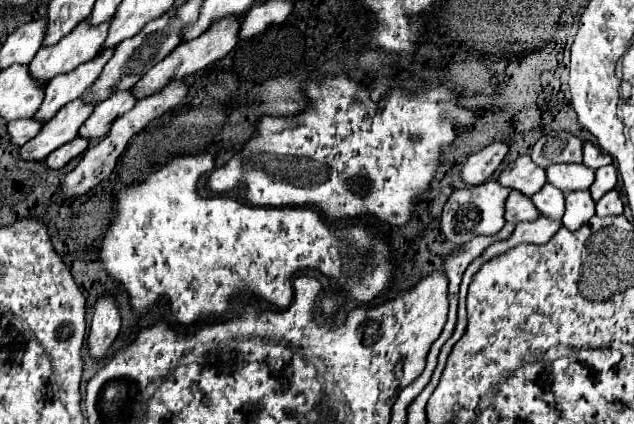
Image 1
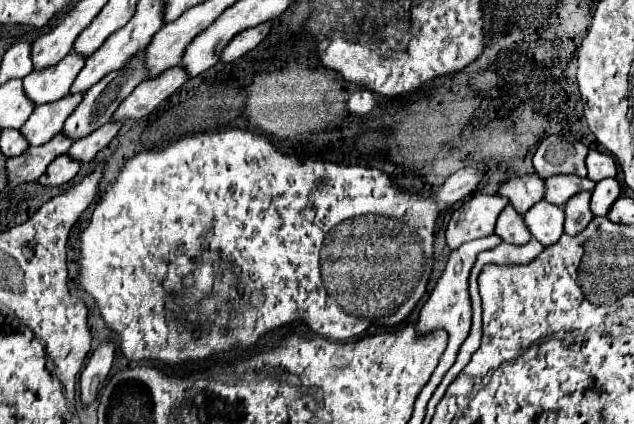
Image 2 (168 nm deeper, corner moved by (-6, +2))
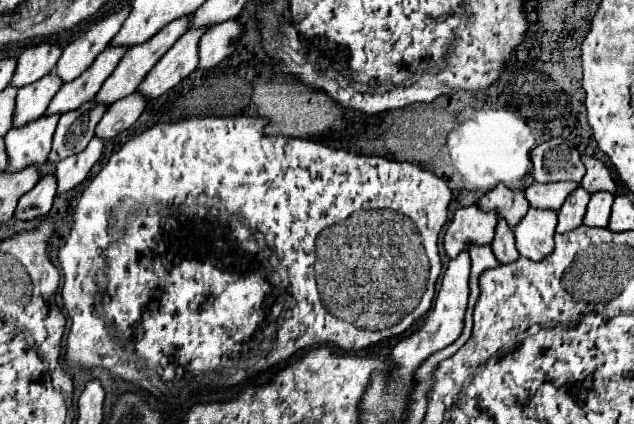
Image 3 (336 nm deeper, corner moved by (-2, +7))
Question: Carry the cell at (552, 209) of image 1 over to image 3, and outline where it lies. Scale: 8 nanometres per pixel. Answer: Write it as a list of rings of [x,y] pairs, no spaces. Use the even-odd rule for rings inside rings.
[[[531,207],[521,223],[513,229],[517,251],[527,259],[543,259],[553,251],[553,235],[557,225],[557,213],[553,209]]]

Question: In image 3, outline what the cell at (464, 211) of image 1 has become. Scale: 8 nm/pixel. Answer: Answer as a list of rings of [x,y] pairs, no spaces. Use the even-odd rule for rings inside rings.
[[[477,205],[457,209],[445,231],[443,245],[447,255],[457,257],[467,241],[473,241],[475,245],[491,243],[497,219],[497,211],[481,211]]]

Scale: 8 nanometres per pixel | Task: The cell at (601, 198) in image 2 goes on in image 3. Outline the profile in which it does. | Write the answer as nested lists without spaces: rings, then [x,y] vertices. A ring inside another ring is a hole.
[[[607,191],[593,193],[591,201],[587,205],[587,213],[585,213],[583,225],[589,225],[589,227],[607,227],[613,199],[615,199],[615,195],[607,193]]]

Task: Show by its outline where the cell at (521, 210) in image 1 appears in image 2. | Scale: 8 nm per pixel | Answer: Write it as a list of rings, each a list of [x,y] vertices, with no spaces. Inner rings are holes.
[[[505,206],[503,212],[499,214],[499,220],[497,220],[497,226],[495,226],[495,234],[499,238],[503,238],[503,242],[517,244],[517,246],[521,246],[521,244],[531,240],[531,234],[525,228],[523,216],[517,214],[513,210],[513,206]]]

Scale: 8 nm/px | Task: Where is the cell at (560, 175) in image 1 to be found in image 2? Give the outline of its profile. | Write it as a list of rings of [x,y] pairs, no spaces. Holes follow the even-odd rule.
[[[551,176],[545,180],[545,200],[563,206],[571,196],[575,196],[581,190],[593,190],[595,184],[589,178],[579,178],[579,176]]]

